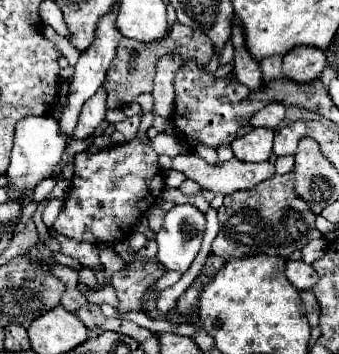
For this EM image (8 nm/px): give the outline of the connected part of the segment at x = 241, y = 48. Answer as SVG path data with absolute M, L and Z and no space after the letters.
M241 24L233 28L231 42L235 46L235 78L237 78L237 82L247 86L251 92L259 90L259 86L261 86L261 70L259 70L259 64L245 50L245 38L243 38Z

